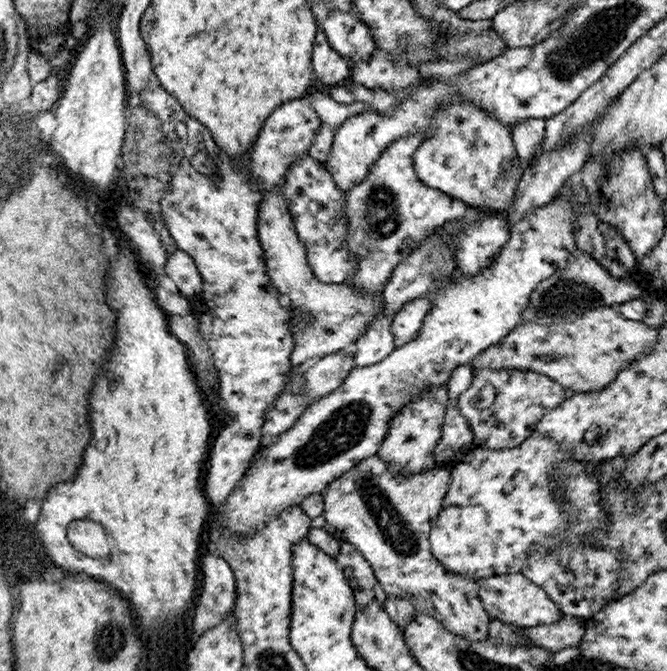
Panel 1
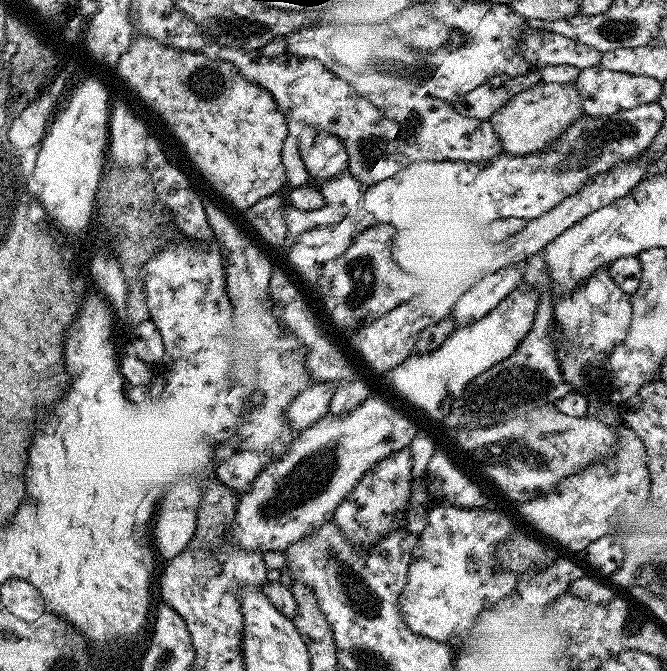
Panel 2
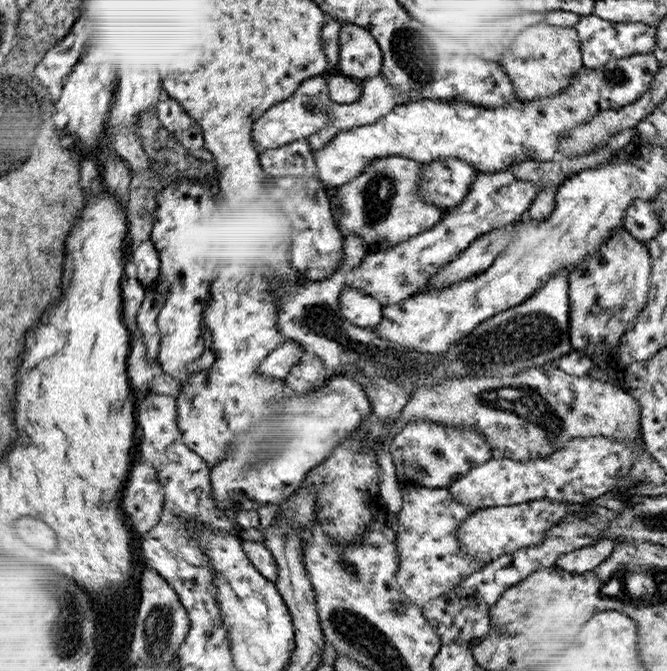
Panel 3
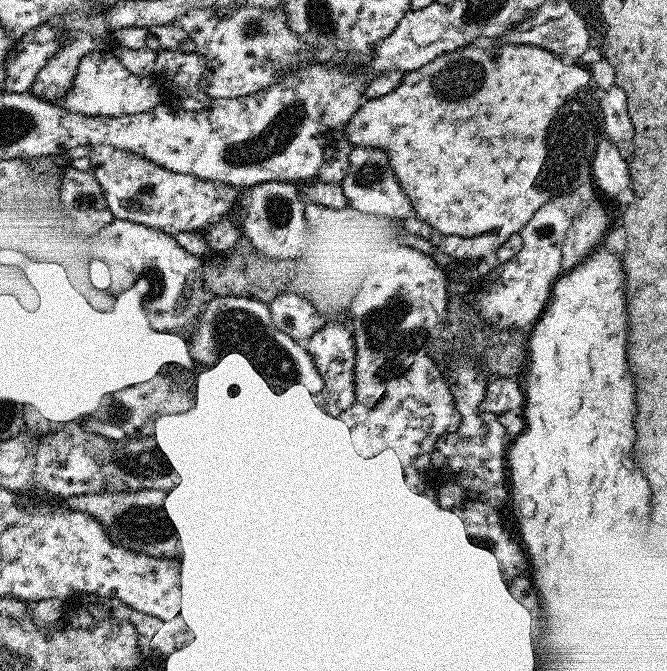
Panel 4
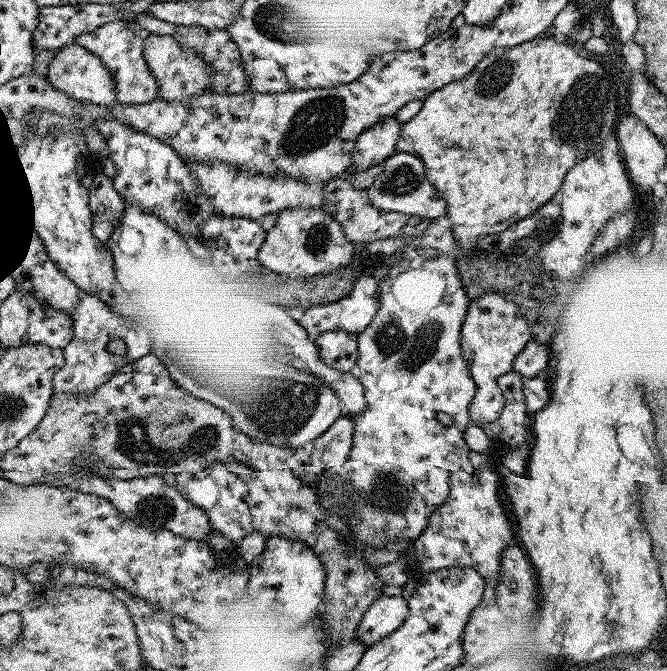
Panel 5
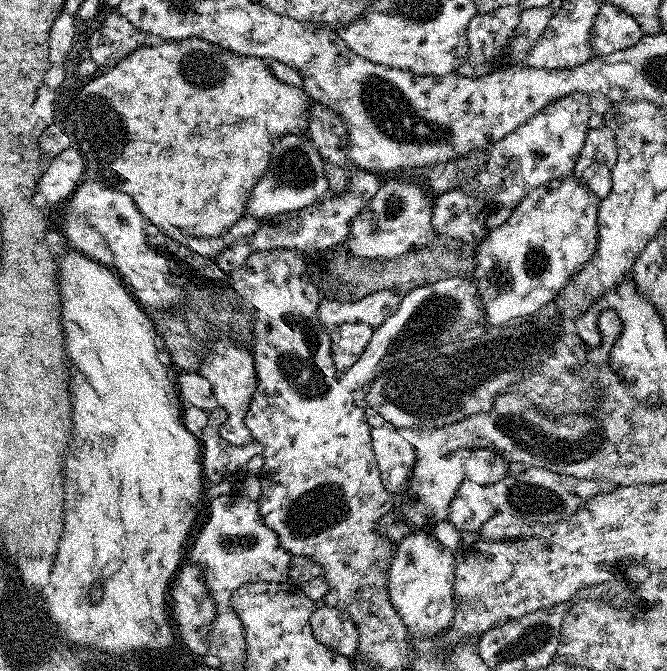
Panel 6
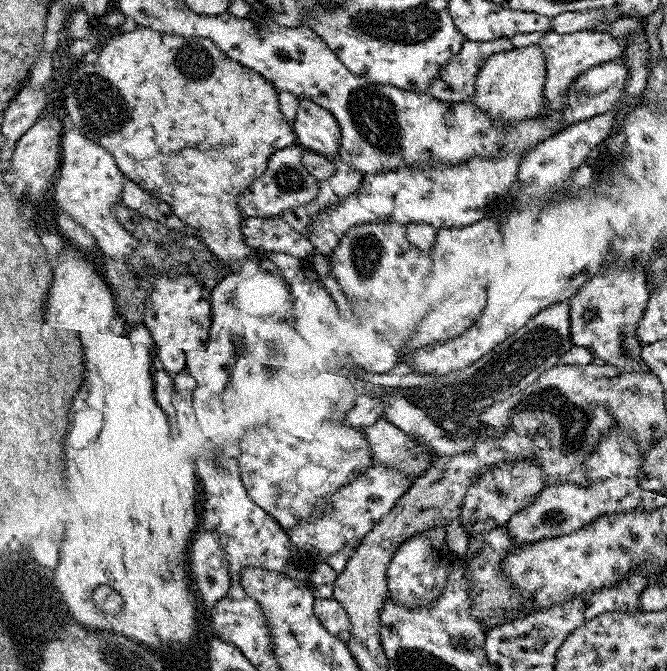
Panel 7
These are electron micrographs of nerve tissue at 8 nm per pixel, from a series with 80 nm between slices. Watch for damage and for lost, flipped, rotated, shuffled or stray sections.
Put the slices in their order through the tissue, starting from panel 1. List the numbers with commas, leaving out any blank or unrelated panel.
1, 2, 3, 7, 5, 6, 4

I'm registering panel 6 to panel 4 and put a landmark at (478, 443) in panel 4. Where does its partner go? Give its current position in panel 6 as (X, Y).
(226, 443)

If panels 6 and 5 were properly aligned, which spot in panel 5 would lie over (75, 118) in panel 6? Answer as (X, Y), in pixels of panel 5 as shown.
(610, 99)

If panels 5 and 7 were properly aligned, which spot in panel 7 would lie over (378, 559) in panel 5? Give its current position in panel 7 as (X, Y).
(332, 562)

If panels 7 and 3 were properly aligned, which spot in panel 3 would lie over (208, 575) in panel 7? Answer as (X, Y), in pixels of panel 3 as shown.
(131, 514)

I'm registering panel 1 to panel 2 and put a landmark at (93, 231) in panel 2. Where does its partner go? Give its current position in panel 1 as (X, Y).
(112, 174)

